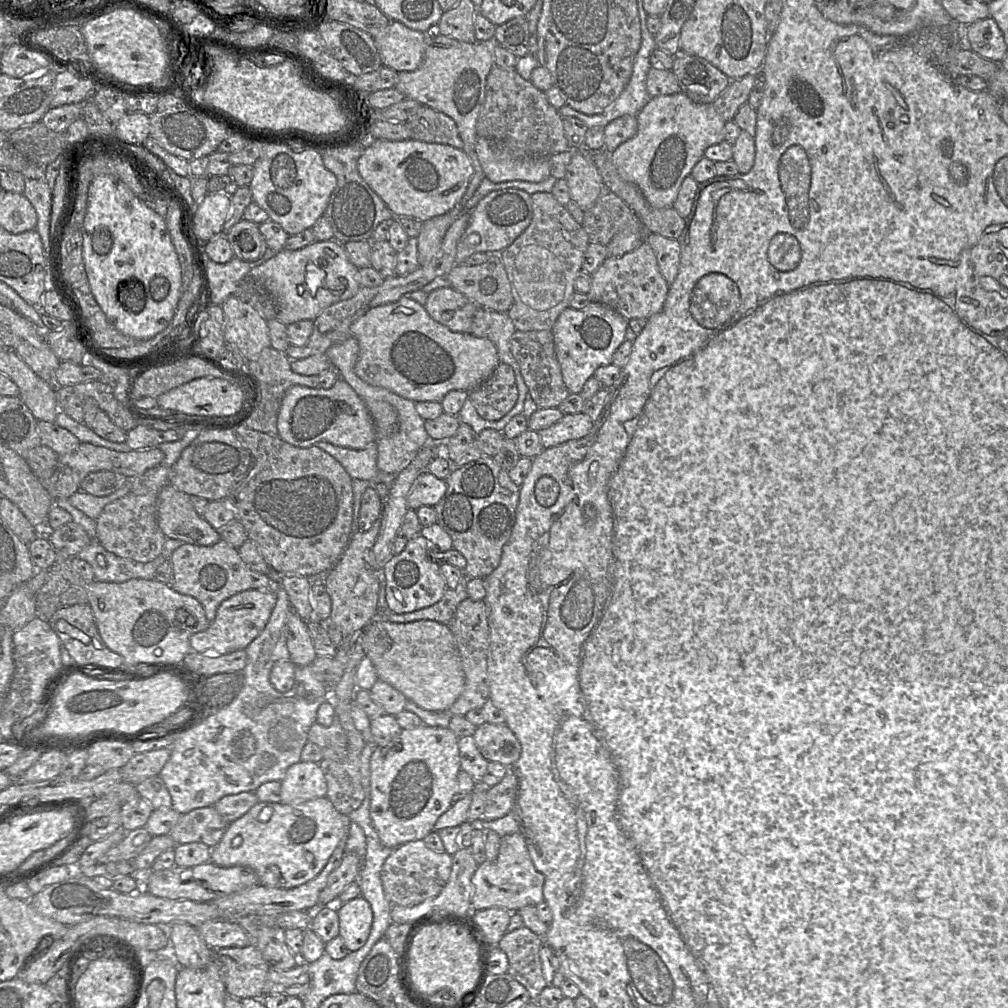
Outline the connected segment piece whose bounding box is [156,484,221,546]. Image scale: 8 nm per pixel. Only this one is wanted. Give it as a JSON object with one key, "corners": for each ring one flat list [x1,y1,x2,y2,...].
{"corners":[[171,484,158,493,156,517,166,538,199,546,212,546,221,539,219,531,196,512,190,496]]}

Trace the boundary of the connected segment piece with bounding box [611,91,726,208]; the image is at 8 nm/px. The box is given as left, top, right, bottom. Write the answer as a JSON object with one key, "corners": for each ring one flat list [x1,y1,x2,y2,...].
{"corners":[[682,91,651,97,636,118,637,133,611,153,612,162,624,180,639,187,651,206,655,208,672,206,683,180,690,175,694,165,704,156,705,150,725,140,726,121,717,113,713,103,695,102]]}

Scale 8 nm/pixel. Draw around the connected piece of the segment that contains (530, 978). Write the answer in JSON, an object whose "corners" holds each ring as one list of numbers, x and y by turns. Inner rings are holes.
{"corners":[[522,926,506,933,497,944,497,947,507,955,509,962,507,973,526,988,531,1001,536,1001,547,986,540,958,543,943,543,937]]}

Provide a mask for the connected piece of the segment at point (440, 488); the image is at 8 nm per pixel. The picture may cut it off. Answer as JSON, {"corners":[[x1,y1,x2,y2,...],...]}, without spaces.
{"corners":[[424,472,408,495,408,508,416,511,422,506,434,507,445,495,447,484,445,480,438,479,430,472]]}

